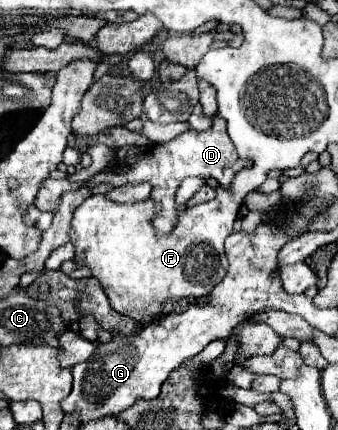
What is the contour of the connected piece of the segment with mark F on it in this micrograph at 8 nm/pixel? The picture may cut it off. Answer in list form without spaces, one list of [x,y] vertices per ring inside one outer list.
[[[217,187],[215,199],[185,209],[179,215],[175,229],[169,235],[159,235],[153,227],[153,219],[159,213],[157,213],[157,205],[151,199],[131,203],[131,205],[121,205],[109,201],[105,195],[91,195],[73,211],[69,237],[71,243],[75,245],[75,259],[81,257],[83,263],[89,267],[91,275],[99,279],[103,291],[109,297],[111,307],[121,315],[149,321],[149,317],[153,317],[153,313],[157,313],[157,309],[161,309],[165,301],[207,295],[225,277],[229,263],[223,251],[223,241],[233,231],[237,211],[239,211],[239,203],[231,201],[227,189]]]

